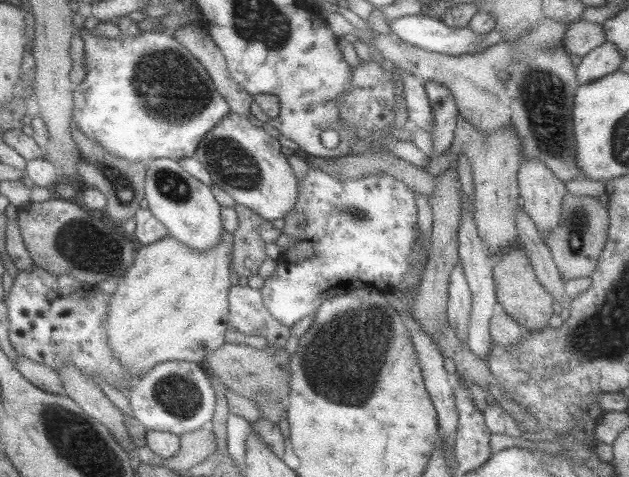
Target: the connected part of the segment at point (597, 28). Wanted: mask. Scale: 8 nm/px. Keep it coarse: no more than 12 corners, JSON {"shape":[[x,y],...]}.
{"shape":[[572,21],[562,45],[584,56],[605,41],[601,24]]}

